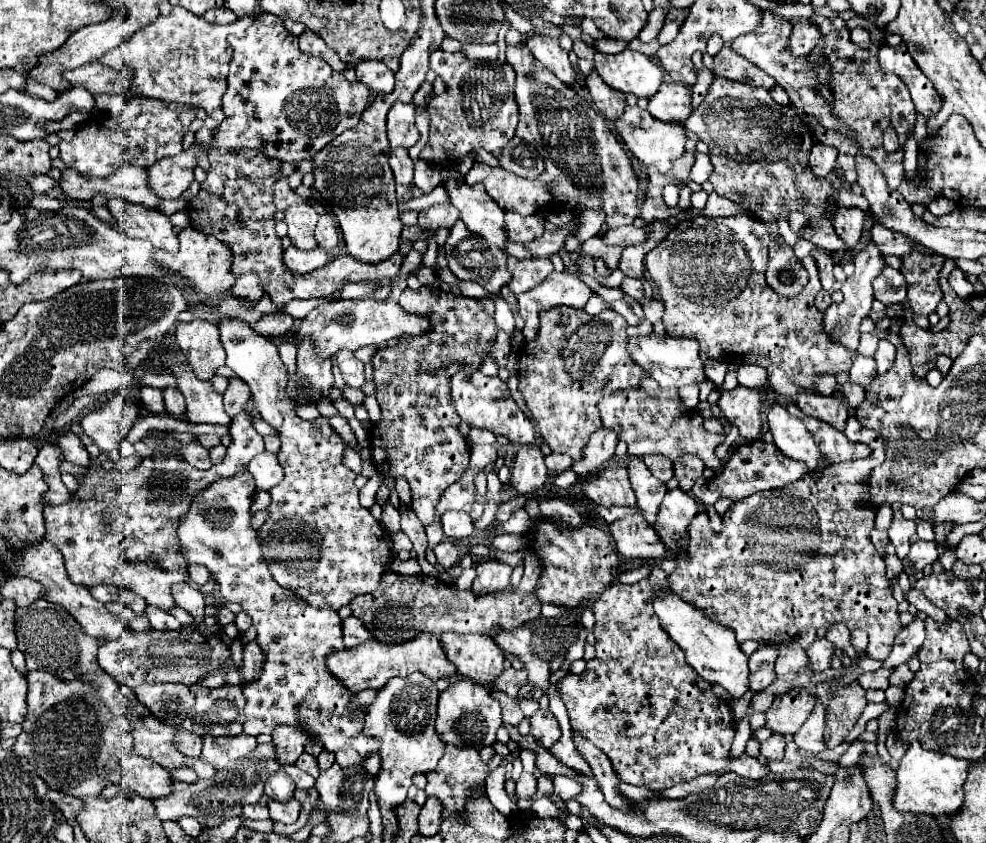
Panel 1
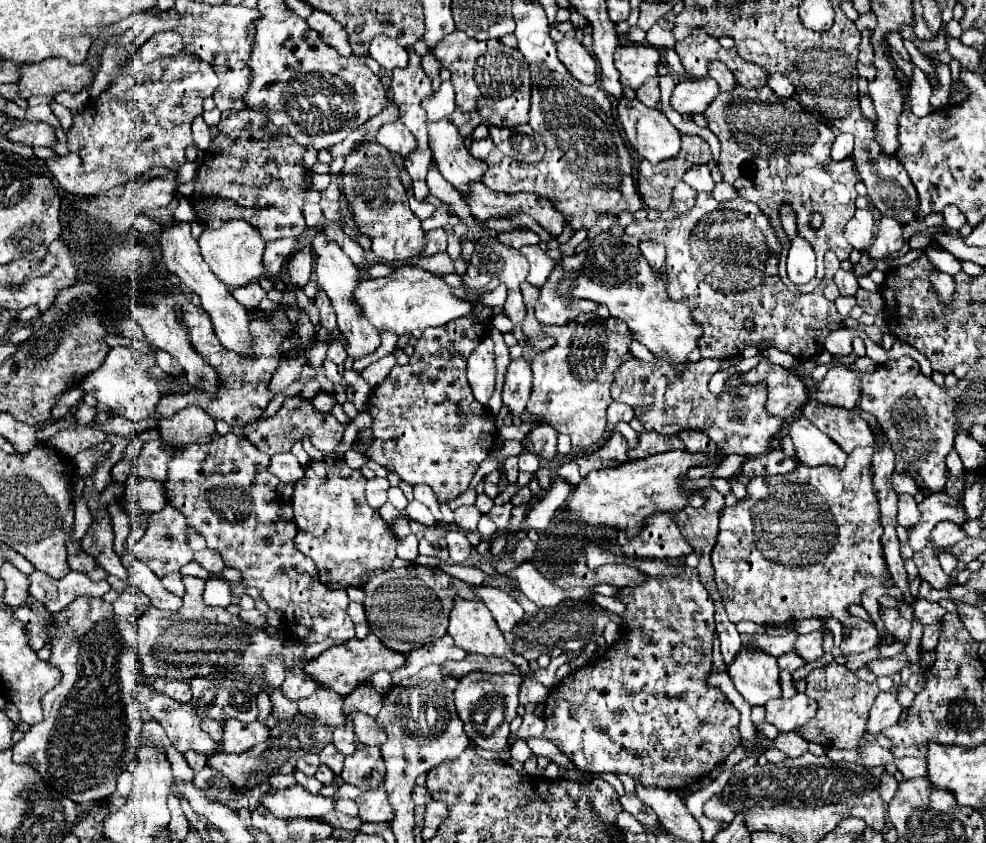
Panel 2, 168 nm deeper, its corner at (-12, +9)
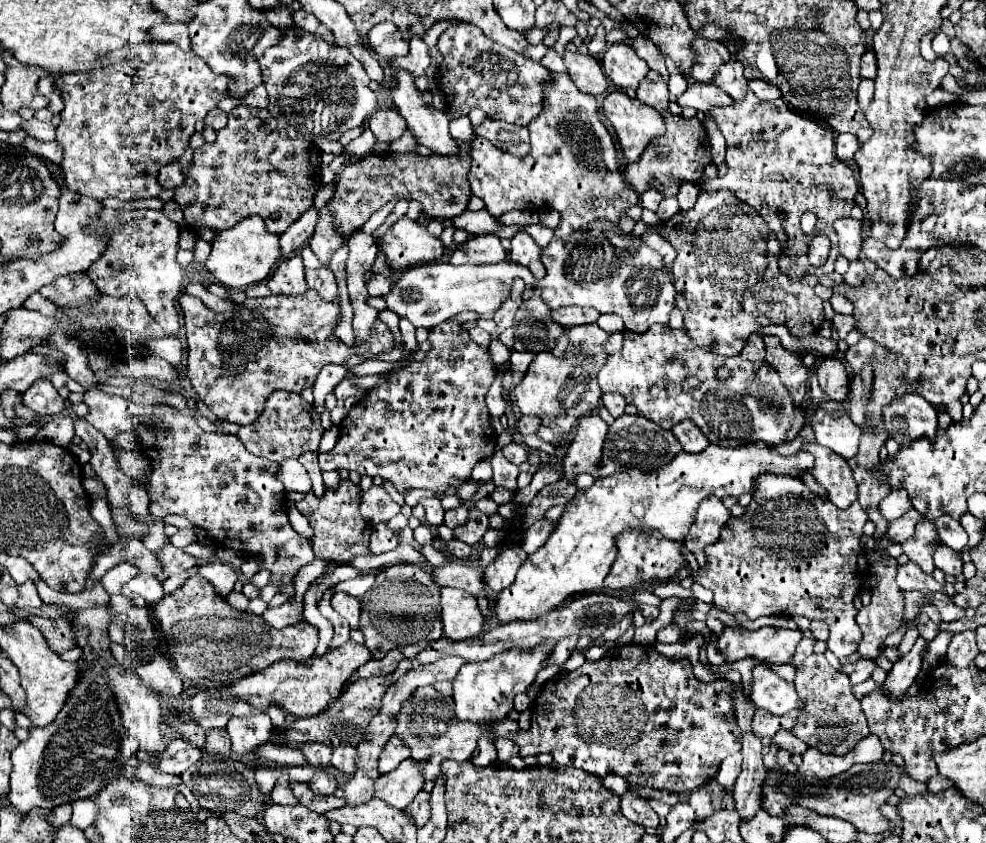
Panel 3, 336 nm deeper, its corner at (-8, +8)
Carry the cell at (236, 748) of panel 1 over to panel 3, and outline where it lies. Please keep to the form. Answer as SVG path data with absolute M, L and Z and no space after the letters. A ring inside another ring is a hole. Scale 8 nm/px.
M255 712L253 716L247 718L231 718L227 722L227 734L233 742L231 752L235 754L249 754L253 752L259 744L267 742L273 724L269 720L267 714L263 712Z

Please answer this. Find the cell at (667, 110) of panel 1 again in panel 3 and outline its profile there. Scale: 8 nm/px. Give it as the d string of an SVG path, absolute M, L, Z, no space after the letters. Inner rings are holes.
M699 82L689 84L687 90L681 96L677 96L677 104L681 108L691 106L699 112L709 112L715 106L729 106L731 102L733 100L721 88L717 88L713 82L711 84L699 84Z

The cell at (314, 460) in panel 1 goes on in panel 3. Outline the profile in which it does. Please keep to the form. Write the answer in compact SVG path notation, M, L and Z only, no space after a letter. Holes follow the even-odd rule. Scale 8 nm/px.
M341 480L337 488L325 488L323 496L317 496L315 492L307 492L305 498L295 504L301 510L301 514L307 516L314 530L311 544L314 553L327 562L325 574L331 574L335 568L349 564L345 562L345 556L351 546L357 546L357 552L371 554L369 550L371 526L359 516L359 492L361 488L357 484L353 484L351 480Z

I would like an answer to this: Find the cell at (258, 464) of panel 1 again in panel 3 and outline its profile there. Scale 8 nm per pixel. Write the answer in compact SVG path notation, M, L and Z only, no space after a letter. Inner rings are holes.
M283 460L279 468L279 480L287 490L297 490L297 492L307 492L311 490L311 480L305 472L305 468L297 460Z

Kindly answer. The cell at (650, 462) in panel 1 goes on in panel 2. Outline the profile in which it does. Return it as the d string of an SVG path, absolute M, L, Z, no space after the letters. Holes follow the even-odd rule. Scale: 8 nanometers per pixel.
M639 433L639 445L635 449L629 449L629 459L643 459L649 455L683 449L683 441L679 437L661 437L659 433Z

